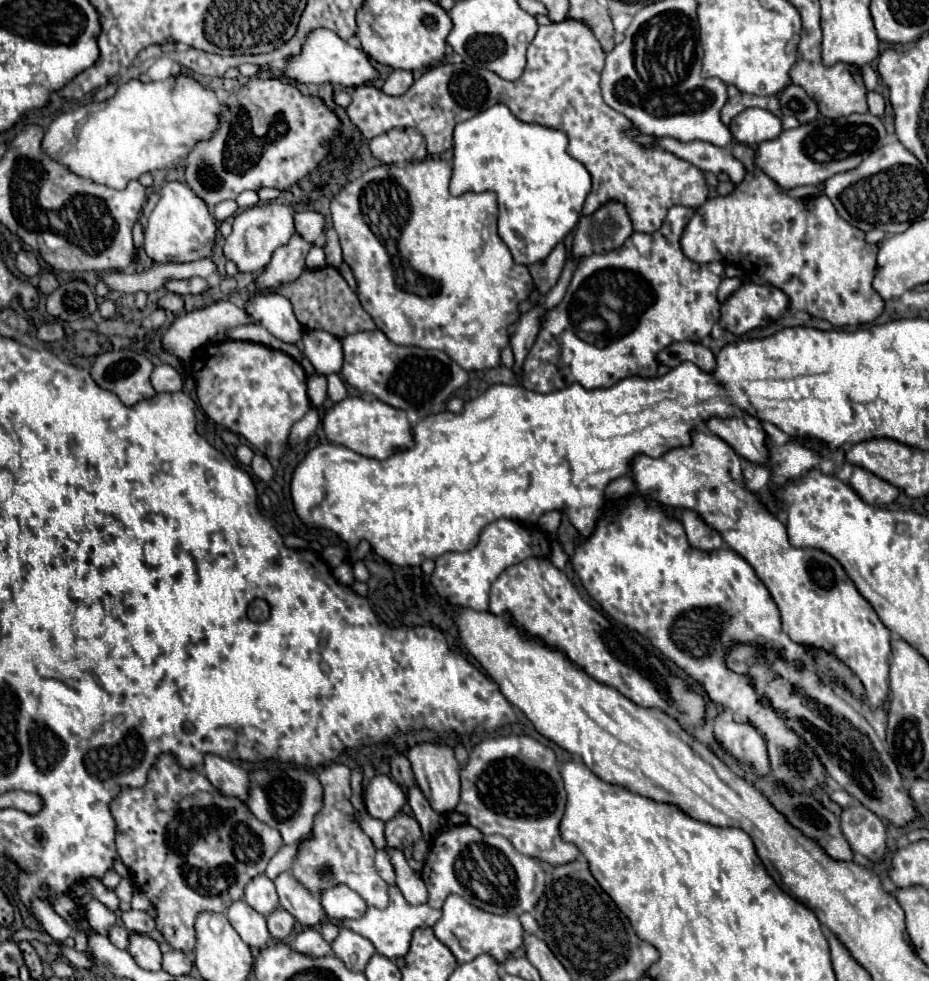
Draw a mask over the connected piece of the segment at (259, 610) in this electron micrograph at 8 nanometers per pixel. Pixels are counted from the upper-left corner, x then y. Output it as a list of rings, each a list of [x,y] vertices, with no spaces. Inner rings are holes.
[[[253,600],[249,604],[247,612],[251,614],[253,620],[265,620],[265,618],[269,618],[269,604],[265,600]]]

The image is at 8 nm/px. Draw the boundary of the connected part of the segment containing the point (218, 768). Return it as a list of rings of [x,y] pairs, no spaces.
[[[207,754],[201,770],[219,792],[245,800],[247,788],[249,788],[249,774],[247,770],[243,770],[243,766],[239,766],[229,758]]]

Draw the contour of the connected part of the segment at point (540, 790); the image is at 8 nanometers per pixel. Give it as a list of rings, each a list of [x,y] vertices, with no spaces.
[[[509,734],[485,738],[477,746],[473,746],[467,764],[461,768],[461,800],[455,812],[465,814],[467,822],[483,834],[501,834],[513,844],[513,848],[517,848],[517,852],[557,866],[573,862],[579,854],[573,844],[563,842],[559,836],[559,822],[565,812],[565,800],[567,794],[563,788],[563,778],[559,774],[555,752],[527,734]]]

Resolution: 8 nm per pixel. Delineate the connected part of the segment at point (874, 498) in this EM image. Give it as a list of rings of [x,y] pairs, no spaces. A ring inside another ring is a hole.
[[[859,466],[853,468],[849,484],[867,504],[873,504],[873,506],[891,504],[899,494],[899,490],[893,484],[881,480],[873,472],[869,472],[865,468],[859,468]]]

